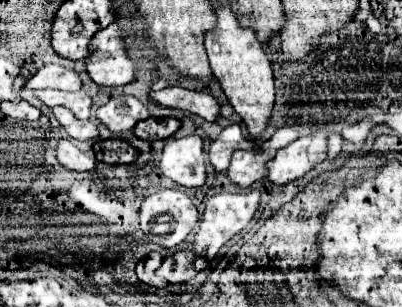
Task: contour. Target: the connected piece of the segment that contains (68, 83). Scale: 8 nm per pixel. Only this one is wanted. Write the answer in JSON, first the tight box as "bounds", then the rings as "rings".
{"bounds":[26,65,82,91],"rings":[[[44,65],[36,71],[36,75],[26,83],[30,89],[64,89],[78,91],[82,89],[82,79],[76,71],[60,67],[60,65]]]}

